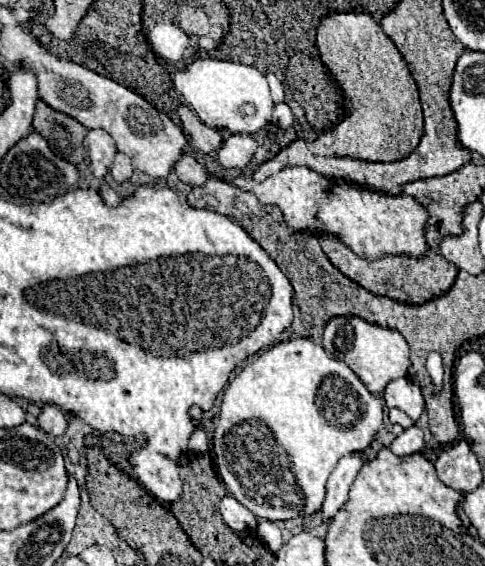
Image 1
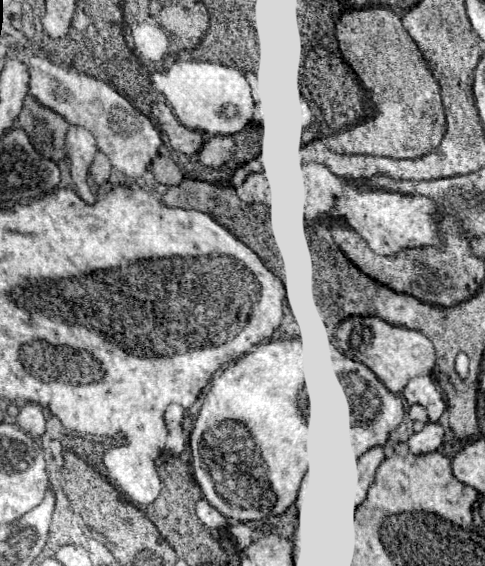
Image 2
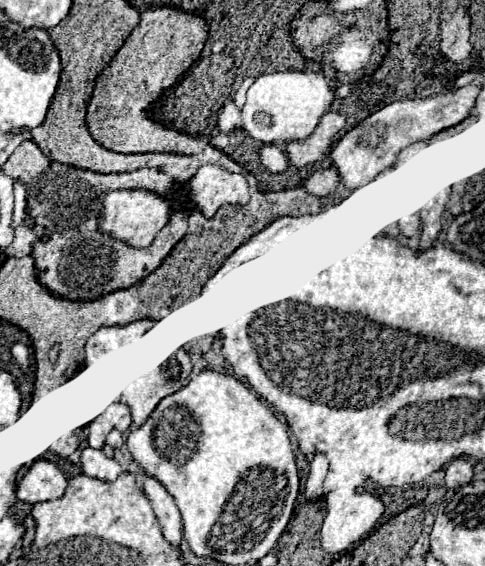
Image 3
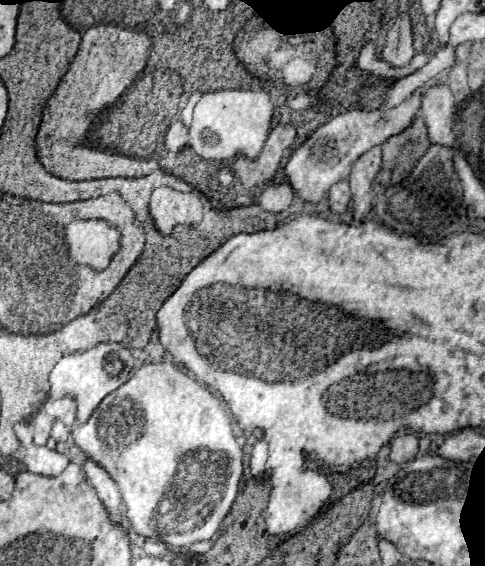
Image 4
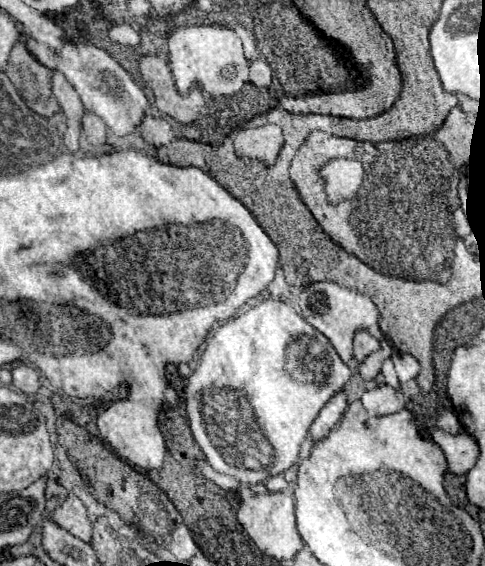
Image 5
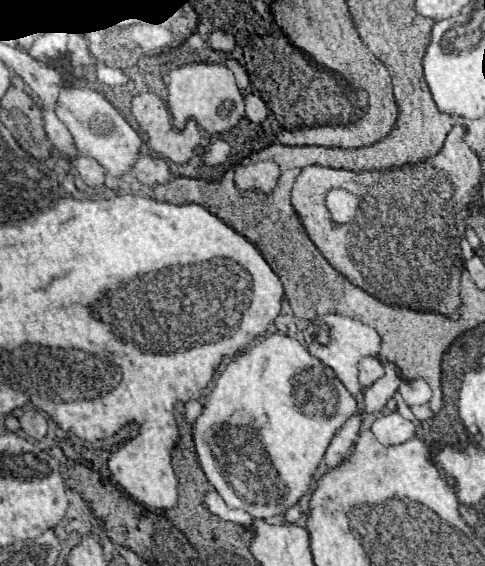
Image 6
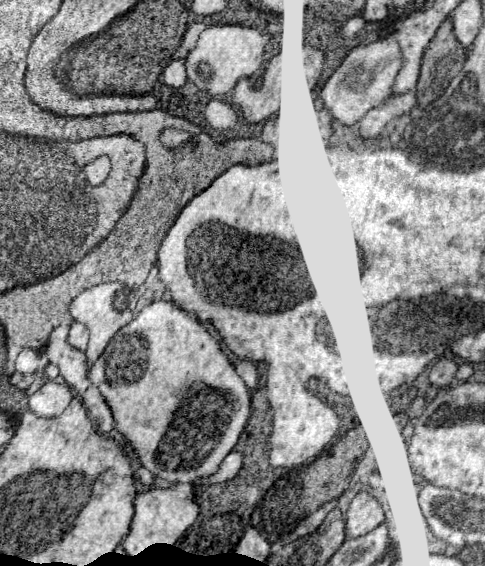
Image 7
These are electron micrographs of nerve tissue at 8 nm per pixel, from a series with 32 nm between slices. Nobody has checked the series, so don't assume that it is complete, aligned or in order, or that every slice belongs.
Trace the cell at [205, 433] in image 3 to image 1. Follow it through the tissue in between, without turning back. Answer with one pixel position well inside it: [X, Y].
[293, 412]

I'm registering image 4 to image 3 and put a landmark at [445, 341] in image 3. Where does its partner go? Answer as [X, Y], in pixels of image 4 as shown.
[379, 314]

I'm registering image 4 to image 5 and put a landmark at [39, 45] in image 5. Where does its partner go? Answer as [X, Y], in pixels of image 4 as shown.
[397, 112]

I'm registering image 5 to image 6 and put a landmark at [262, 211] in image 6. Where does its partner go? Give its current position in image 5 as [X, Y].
[263, 176]

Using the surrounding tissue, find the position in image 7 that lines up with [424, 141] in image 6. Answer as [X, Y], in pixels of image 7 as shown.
[3, 114]

